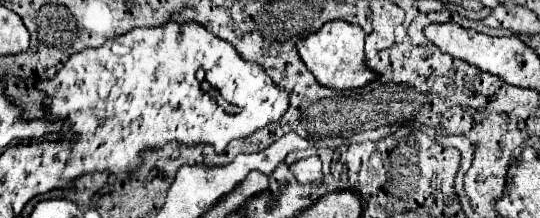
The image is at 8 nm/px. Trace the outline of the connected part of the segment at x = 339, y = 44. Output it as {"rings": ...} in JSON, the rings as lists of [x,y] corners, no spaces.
{"rings":[[[332,20],[324,24],[318,32],[298,42],[298,54],[306,68],[314,74],[314,78],[328,88],[348,90],[362,88],[376,80],[376,72],[372,72],[364,64],[364,30],[356,24],[348,24],[344,20]]]}

